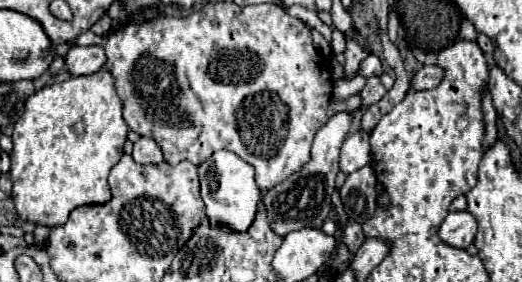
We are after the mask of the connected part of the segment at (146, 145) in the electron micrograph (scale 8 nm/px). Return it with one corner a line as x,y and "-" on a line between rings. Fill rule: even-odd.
141,137
135,145
133,145
133,159
141,165
147,165
147,163
159,163
163,161
163,153
161,153
161,147
149,139
149,137

